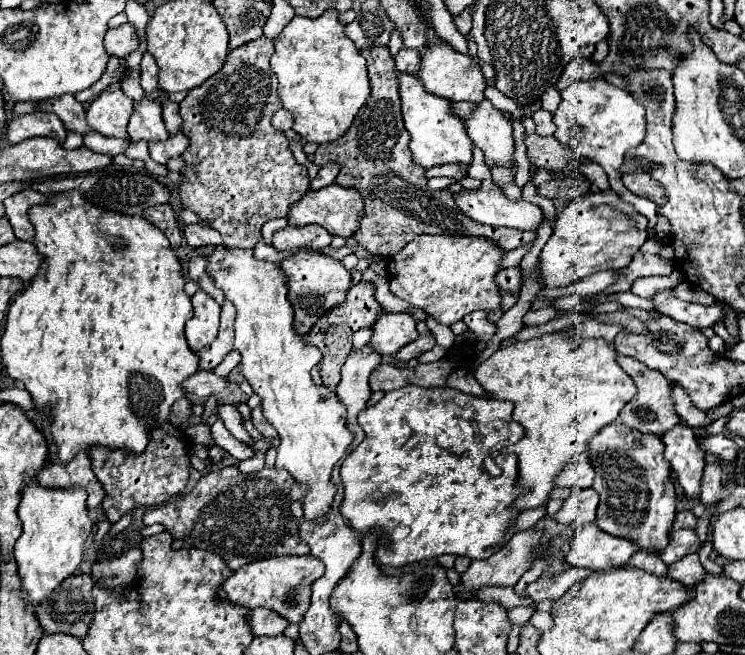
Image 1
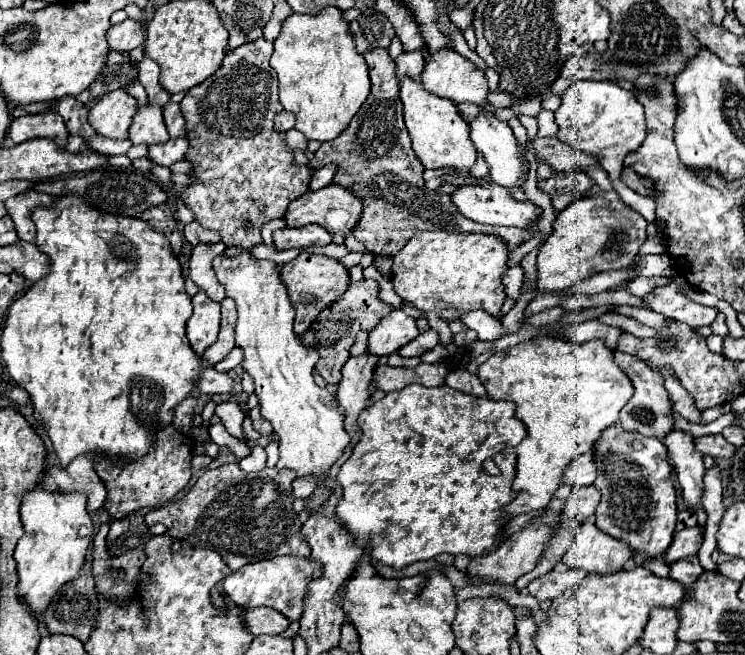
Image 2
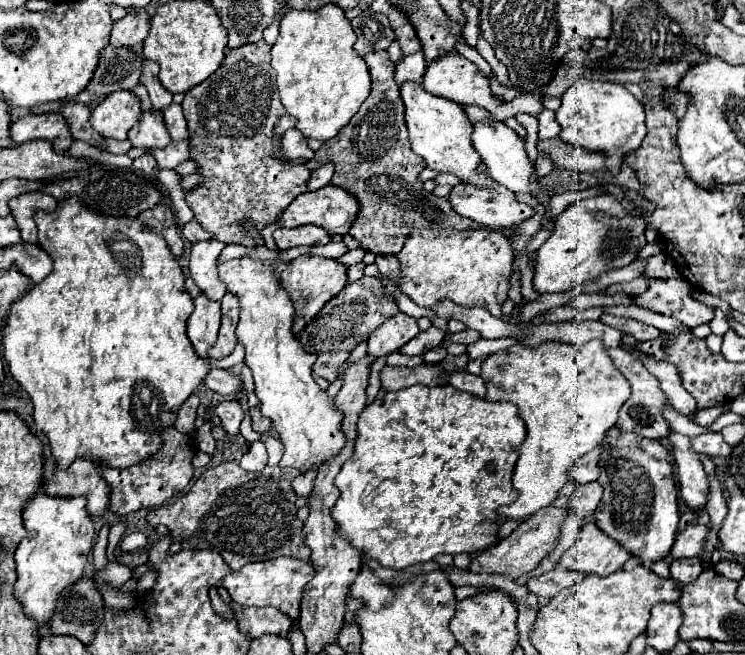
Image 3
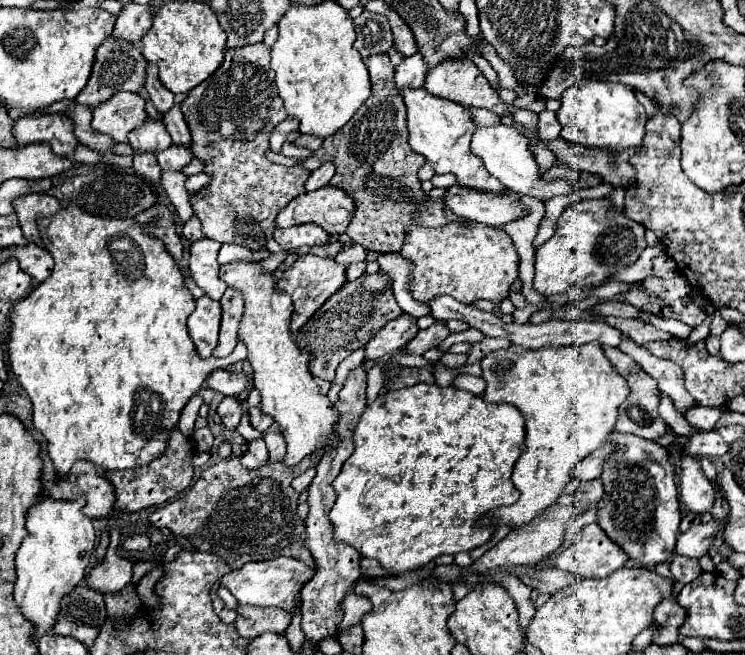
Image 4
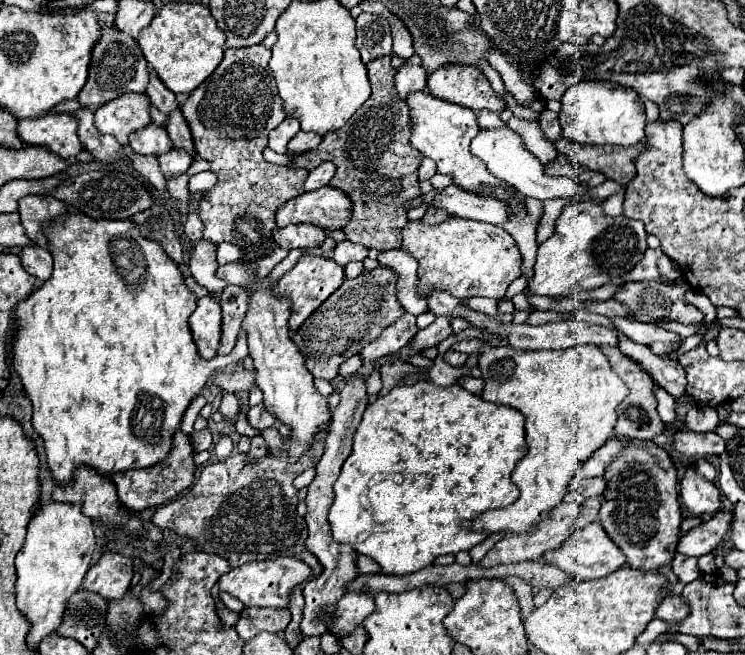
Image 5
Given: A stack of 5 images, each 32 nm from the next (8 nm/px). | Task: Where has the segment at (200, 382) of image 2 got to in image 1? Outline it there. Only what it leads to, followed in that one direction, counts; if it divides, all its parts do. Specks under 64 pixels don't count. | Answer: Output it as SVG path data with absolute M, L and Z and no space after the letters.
M196 372L182 384L186 396L198 396L198 398L206 398L216 392L226 392L226 388L228 380L214 376L214 372Z

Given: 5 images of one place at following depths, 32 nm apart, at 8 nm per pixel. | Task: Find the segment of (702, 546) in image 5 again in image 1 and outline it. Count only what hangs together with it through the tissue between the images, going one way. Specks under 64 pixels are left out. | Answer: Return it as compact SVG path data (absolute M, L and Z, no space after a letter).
M672 530L668 534L668 546L658 552L660 560L670 566L676 560L688 556L688 552L696 552L696 534L694 530Z

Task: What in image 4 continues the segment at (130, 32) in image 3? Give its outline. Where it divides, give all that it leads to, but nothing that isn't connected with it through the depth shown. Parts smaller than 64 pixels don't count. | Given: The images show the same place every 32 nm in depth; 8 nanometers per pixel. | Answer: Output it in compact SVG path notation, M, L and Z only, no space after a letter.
M124 4L122 14L116 18L112 36L116 40L126 40L126 42L140 42L142 36L148 32L152 24L152 14L150 6L140 6L140 4Z

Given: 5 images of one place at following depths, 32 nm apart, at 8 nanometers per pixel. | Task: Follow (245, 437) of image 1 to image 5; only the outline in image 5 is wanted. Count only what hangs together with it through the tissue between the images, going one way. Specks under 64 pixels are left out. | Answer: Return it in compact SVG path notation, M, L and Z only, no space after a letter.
M224 394L222 404L218 408L218 412L224 416L224 420L228 424L236 424L238 414L240 414L240 406L238 406L238 398L234 394Z

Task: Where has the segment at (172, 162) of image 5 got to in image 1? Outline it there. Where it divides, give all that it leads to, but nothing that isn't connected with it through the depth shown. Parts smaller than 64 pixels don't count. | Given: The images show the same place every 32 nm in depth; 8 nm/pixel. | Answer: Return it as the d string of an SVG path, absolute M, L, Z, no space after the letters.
M178 130L170 134L170 138L164 142L150 142L148 148L152 160L156 160L158 164L166 164L170 158L182 156L182 152L188 148L188 138Z

